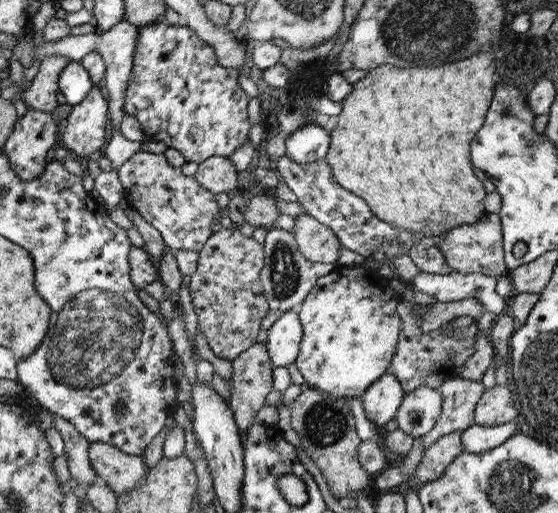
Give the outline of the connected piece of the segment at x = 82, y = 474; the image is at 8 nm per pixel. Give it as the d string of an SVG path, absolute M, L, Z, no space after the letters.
M55 414L51 417L54 428L63 441L69 474L79 483L79 486L84 486L83 488L97 482L97 474L89 464L88 440L83 438L68 420Z

